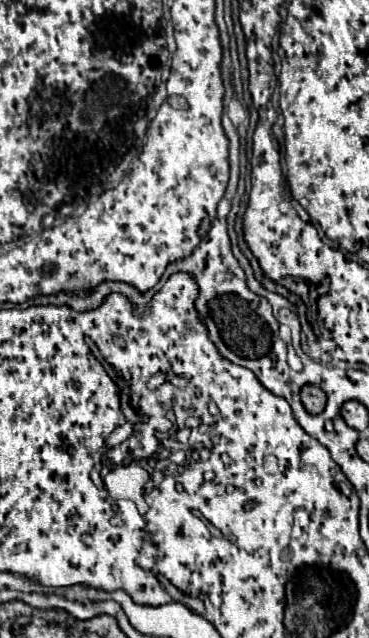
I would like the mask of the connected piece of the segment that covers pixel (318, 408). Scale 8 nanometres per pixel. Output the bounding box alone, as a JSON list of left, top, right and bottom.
[301,384,327,414]

